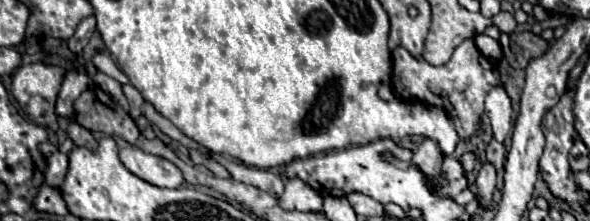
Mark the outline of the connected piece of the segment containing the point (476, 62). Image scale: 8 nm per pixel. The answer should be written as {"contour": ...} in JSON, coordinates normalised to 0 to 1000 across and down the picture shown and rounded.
{"contour":[[[785,181],[764,271],[751,299],[731,299],[720,271],[700,262],[686,217],[666,226],[666,407],[676,443],[703,443],[731,480],[747,480],[771,552],[771,588],[785,633],[792,633],[812,570],[819,525],[819,452],[836,389],[846,389],[842,308],[812,235],[805,181]]]}

